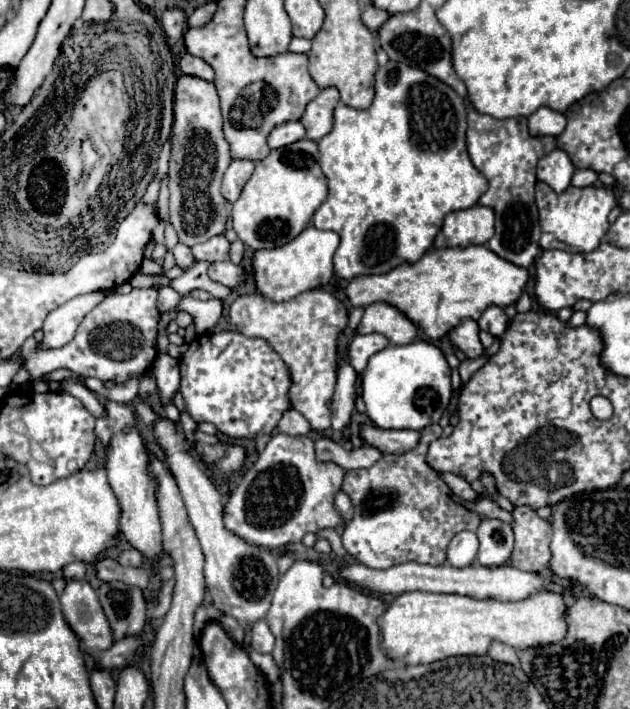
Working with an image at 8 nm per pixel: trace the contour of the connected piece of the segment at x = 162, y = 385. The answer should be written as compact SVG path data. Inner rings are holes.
M158 355L152 373L156 377L162 407L166 407L166 405L170 405L174 401L174 395L180 389L178 361L174 357L170 357L170 355Z

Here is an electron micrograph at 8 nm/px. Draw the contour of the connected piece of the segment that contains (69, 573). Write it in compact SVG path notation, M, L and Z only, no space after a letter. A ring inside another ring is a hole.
M70 563L64 567L64 579L84 579L86 565L84 563Z

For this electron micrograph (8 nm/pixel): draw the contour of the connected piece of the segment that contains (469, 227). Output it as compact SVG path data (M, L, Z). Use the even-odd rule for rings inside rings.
M474 205L464 211L448 213L440 233L434 239L434 247L466 247L470 243L484 245L494 235L494 211L482 205Z

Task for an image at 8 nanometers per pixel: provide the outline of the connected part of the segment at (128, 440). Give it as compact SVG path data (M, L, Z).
M106 401L104 411L106 411L106 415L96 419L94 433L106 447L108 483L110 483L112 491L116 493L120 509L122 509L120 531L122 531L124 539L134 549L138 549L144 557L156 559L162 553L162 529L160 529L160 517L158 517L158 507L156 507L158 483L148 471L150 455L148 455L144 439L140 435L134 411L128 405L116 403L116 401Z

